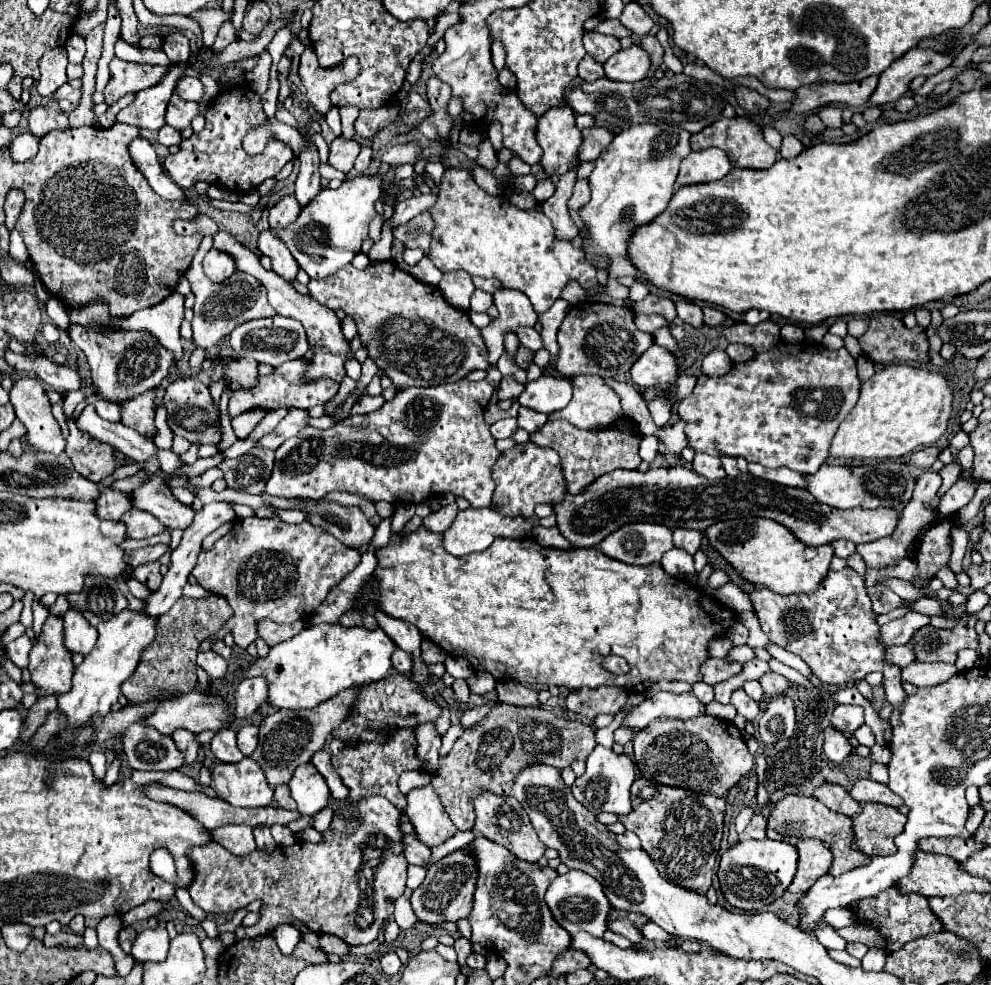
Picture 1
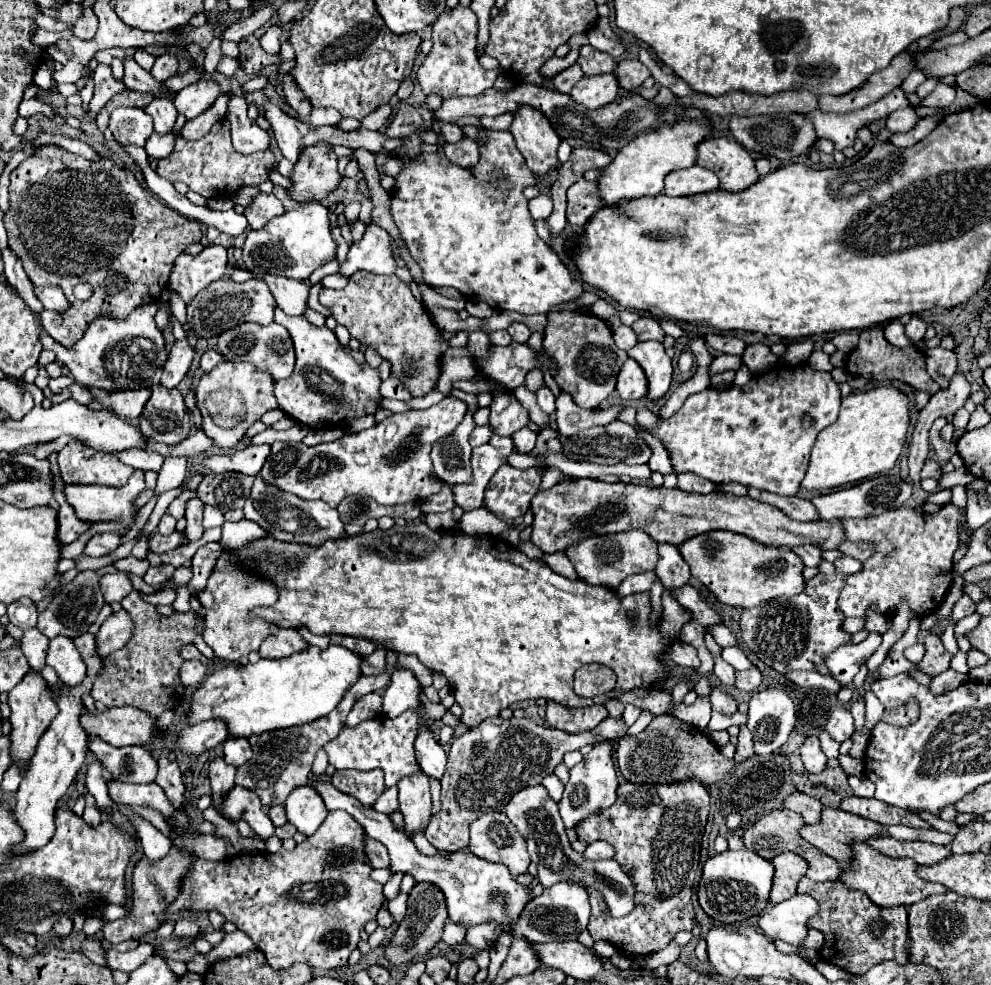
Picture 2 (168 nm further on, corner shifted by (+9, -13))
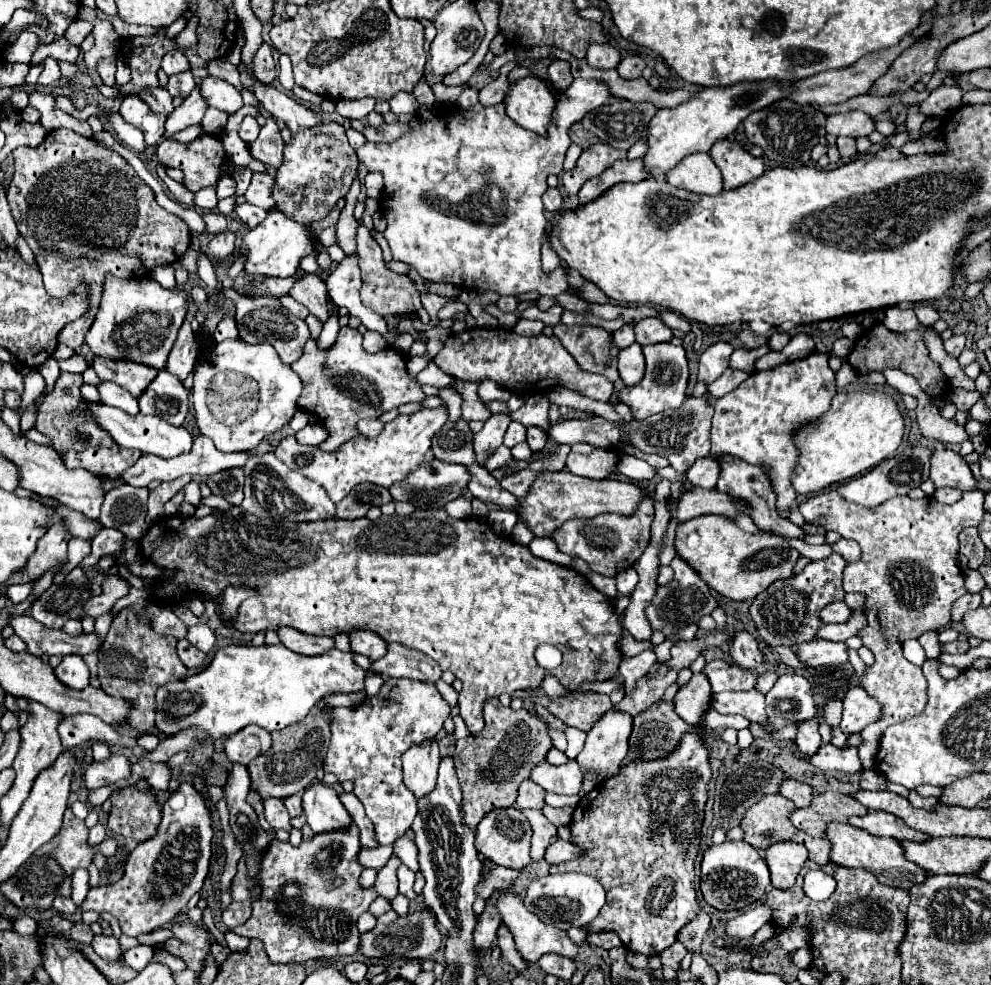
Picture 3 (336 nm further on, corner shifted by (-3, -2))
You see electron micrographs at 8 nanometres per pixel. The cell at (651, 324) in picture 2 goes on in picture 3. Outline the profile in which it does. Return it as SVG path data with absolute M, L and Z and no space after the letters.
M646 317L634 325L636 331L636 343L640 345L650 345L650 343L664 343L672 341L672 329L664 325L662 319L658 317Z

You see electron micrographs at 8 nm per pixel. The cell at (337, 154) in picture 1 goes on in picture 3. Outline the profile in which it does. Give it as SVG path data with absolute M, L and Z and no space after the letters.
M324 123L324 125L316 125L312 129L302 129L300 133L292 135L292 141L284 149L284 163L280 165L280 169L276 173L276 185L274 185L272 197L274 197L276 205L280 209L284 209L286 213L292 213L292 217L296 217L296 221L308 221L308 225L310 225L312 221L324 219L328 215L328 211L332 209L332 205L338 203L348 193L348 189L356 177L356 169L358 169L358 157L356 157L354 149L348 145L342 125Z

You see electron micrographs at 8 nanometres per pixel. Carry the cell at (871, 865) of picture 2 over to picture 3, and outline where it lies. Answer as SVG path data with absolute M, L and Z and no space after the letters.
M832 823L832 825L828 825L826 837L832 843L832 857L830 857L832 863L848 867L848 869L854 869L854 867L868 869L870 873L876 875L876 879L882 885L898 887L898 889L906 889L908 891L914 885L924 883L930 877L928 871L924 871L920 865L916 865L916 863L906 859L904 847L902 847L902 843L898 839L876 837L876 835L870 835L868 831L864 831L860 827L852 827L852 825L846 825L846 823Z

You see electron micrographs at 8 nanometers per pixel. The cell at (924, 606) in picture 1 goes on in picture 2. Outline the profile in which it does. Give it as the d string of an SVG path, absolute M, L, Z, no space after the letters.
M844 618L840 628L844 632L848 632L848 634L854 634L854 632L858 632L858 630L864 628L864 618Z

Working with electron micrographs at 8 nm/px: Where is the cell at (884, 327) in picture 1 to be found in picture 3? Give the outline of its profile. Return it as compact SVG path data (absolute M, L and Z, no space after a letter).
M878 323L876 327L872 327L870 331L864 331L856 345L854 345L854 351L850 353L848 357L848 363L858 371L862 373L864 369L868 371L884 371L888 367L894 367L894 369L900 369L912 377L918 379L920 387L930 395L930 397L938 397L938 395L944 395L946 393L946 375L942 373L940 365L936 365L930 357L928 357L928 349L922 341L922 335L920 331L912 331L912 333L894 333L890 331L888 327L884 327L884 323Z

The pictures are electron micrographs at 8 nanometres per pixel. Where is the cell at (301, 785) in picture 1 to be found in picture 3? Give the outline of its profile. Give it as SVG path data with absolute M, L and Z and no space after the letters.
M312 783L302 795L302 805L314 833L346 829L352 823L350 813L344 809L338 797L338 791L330 785Z

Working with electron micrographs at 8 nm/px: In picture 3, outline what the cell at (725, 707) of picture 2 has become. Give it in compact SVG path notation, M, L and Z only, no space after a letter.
M710 661L704 667L704 673L708 675L708 681L712 685L712 693L722 691L750 691L756 685L756 671L742 669L738 665L730 665L726 661Z

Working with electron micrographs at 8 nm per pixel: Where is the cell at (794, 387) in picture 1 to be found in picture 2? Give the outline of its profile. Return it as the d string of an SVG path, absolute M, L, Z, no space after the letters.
M776 364L768 372L752 376L746 386L730 386L722 390L708 388L690 396L672 418L660 420L648 408L640 408L636 420L642 426L652 428L652 434L668 444L672 452L670 460L676 472L694 472L716 484L738 482L778 496L794 496L800 490L800 480L808 468L816 436L836 420L840 400L840 388L832 380L830 372L812 370L808 364Z

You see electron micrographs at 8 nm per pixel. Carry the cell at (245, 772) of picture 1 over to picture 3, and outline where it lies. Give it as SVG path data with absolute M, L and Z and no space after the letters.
M266 797L262 799L264 801L264 809L266 809L266 821L270 823L270 827L274 831L278 829L284 829L284 831L290 831L290 815L282 803L282 799L278 797Z

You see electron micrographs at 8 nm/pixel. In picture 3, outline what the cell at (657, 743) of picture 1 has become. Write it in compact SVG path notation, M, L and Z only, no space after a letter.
M660 701L660 705L652 705L652 709L648 709L648 713L640 713L640 717L634 717L634 729L632 729L632 735L630 735L630 751L632 751L634 757L644 759L644 761L664 759L672 751L676 751L676 747L680 745L680 741L686 733L696 733L706 747L710 747L718 741L718 737L710 729L682 721L682 717L678 717L676 711L674 711L674 703Z

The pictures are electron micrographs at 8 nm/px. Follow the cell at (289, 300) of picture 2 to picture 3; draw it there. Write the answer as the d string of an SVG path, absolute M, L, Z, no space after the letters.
M300 273L294 287L290 289L290 295L318 319L322 321L328 319L328 307L326 307L328 293L326 293L326 283L320 277L312 273Z

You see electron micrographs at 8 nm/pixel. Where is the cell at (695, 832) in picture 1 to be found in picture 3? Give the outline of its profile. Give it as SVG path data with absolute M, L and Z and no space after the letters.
M684 735L680 749L660 761L632 761L620 769L612 781L596 787L584 801L580 801L580 811L576 807L574 819L570 823L572 839L578 847L588 853L582 859L566 861L550 867L550 873L580 871L592 875L606 889L606 905L600 909L596 921L586 927L594 931L614 931L622 943L642 955L660 955L666 947L676 941L678 931L698 917L700 905L696 899L696 855L700 845L700 827L704 821L704 805L708 799L708 785L712 779L708 749L696 735Z

